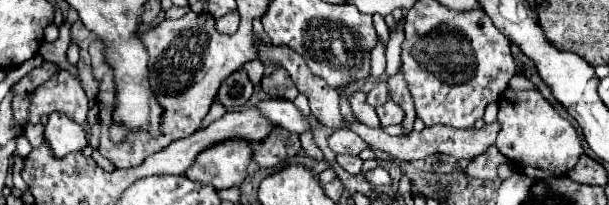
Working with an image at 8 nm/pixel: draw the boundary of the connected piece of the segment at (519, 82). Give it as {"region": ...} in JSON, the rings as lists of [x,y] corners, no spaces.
{"region":[[[514,74],[512,78],[510,78],[510,82],[508,82],[508,88],[512,88],[512,90],[529,90],[535,89],[534,85],[528,78],[524,78],[522,74]]]}

